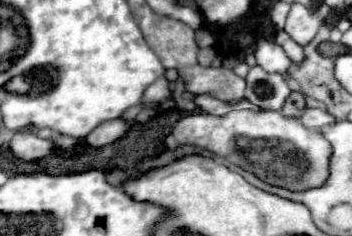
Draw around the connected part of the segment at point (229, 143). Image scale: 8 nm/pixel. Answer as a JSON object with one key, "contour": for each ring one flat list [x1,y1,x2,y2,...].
{"contour":[[234,109,222,117,206,113,190,115,176,123,174,137,180,145,196,145,200,149,214,151,216,155,226,157,230,163,256,175,260,181,290,191,322,187,330,175,332,145,320,131,306,129,300,119,284,117,280,111]]}

